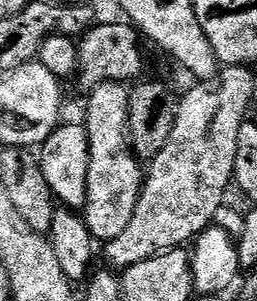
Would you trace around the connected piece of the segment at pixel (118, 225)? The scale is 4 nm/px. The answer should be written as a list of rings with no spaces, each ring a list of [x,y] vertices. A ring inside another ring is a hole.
[[[118,83],[103,84],[93,90],[94,102],[90,105],[91,121],[88,121],[88,132],[92,146],[90,163],[92,192],[88,197],[84,220],[89,225],[90,232],[102,243],[120,237],[126,232],[132,221],[132,217],[129,217],[126,212],[129,209],[139,208],[140,194],[144,189],[144,172],[142,173],[137,159],[134,158],[136,153],[127,134],[126,137],[122,134],[125,129],[127,132],[128,122],[132,117],[131,106],[130,109],[126,106],[126,93],[122,89],[125,88]],[[126,120],[128,120],[127,125]]]

